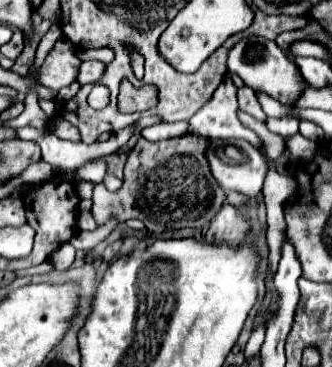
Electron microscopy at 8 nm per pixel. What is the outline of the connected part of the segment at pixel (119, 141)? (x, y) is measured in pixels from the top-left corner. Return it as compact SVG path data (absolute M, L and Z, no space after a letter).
M130 124L130 126L122 128L118 134L112 134L112 138L106 142L100 142L100 144L82 144L80 142L80 144L76 144L76 142L60 140L54 134L44 134L42 130L36 130L30 126L16 130L18 138L36 142L40 146L42 160L54 164L60 170L76 170L88 158L116 152L120 146L124 146L134 136L134 132L136 132L136 124Z

